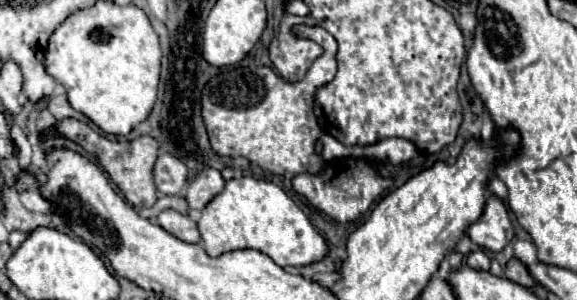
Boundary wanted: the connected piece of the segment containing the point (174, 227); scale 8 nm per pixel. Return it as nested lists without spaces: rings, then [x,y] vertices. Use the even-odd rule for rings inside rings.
[[[172,208],[162,210],[156,216],[156,224],[162,226],[172,236],[180,238],[182,242],[192,242],[192,244],[200,242],[200,232],[196,228],[196,222],[192,222],[186,214],[180,214],[180,212],[172,210]]]

